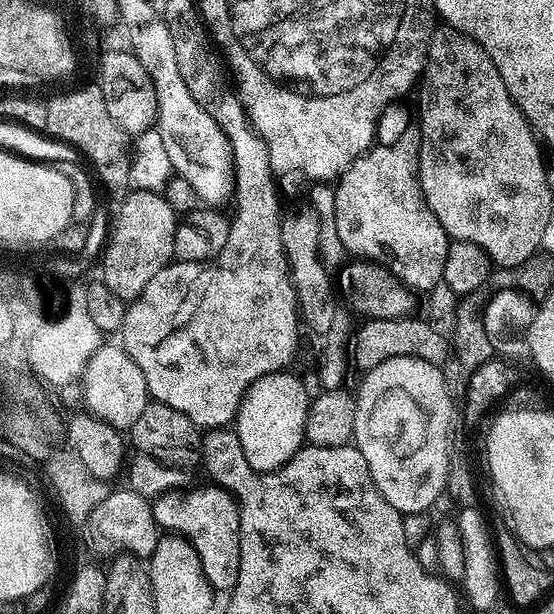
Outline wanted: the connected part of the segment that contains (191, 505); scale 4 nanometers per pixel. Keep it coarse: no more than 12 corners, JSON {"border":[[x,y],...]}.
{"border":[[223,486],[151,499],[161,531],[198,552],[213,591],[240,567],[240,507]]}

